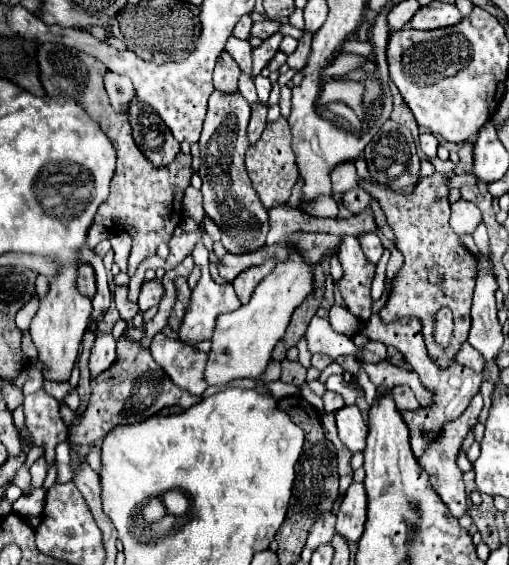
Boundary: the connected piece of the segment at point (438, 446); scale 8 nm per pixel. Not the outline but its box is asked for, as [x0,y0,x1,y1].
[417,394,483,518]

